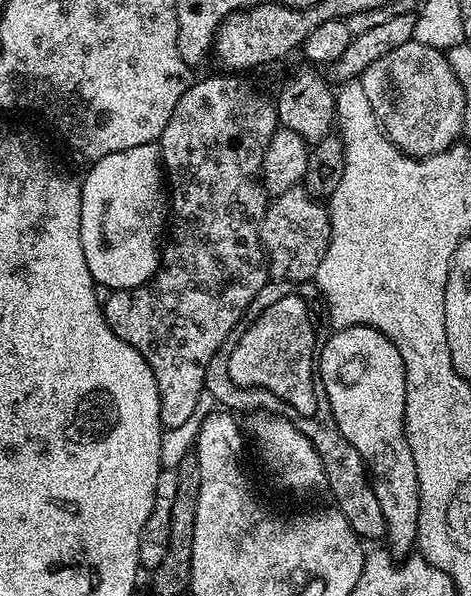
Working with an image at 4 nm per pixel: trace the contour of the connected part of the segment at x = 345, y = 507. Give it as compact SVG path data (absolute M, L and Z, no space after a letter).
M324 413L324 417L316 417L316 421L307 421L305 417L300 417L298 421L301 431L308 429L306 439L310 443L316 441L314 451L318 451L318 459L322 459L324 468L324 483L327 492L332 492L335 508L350 523L350 527L364 543L380 543L387 538L386 518L382 516L382 506L378 504L378 495L374 495L372 482L366 472L364 461L358 455L350 443L338 431L338 423L334 423L332 413Z

